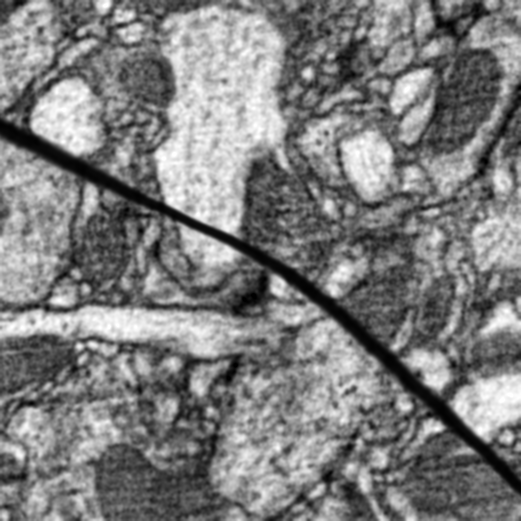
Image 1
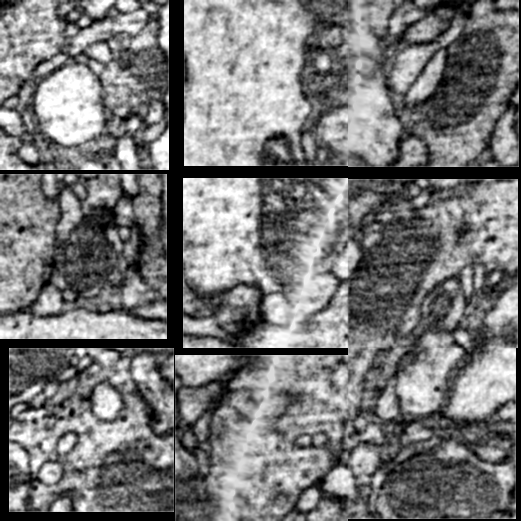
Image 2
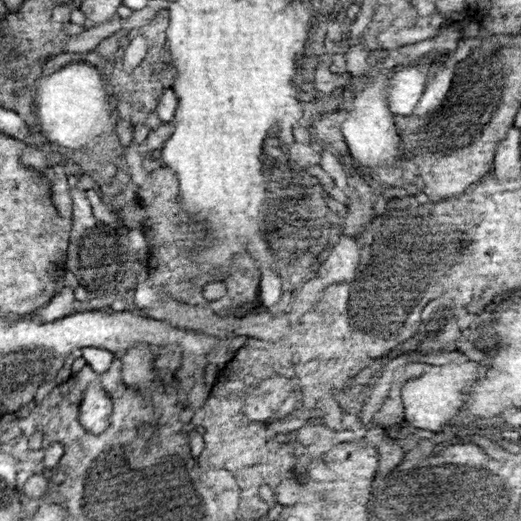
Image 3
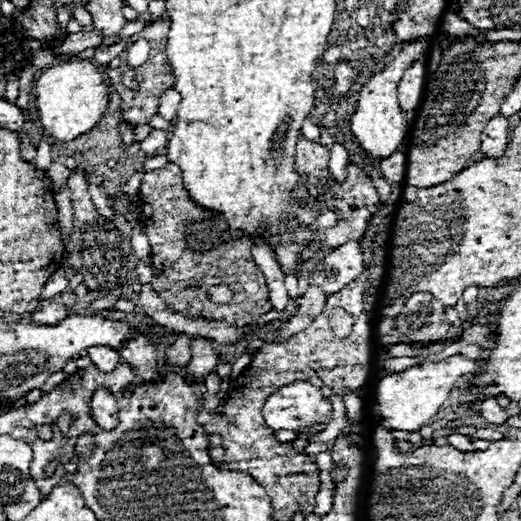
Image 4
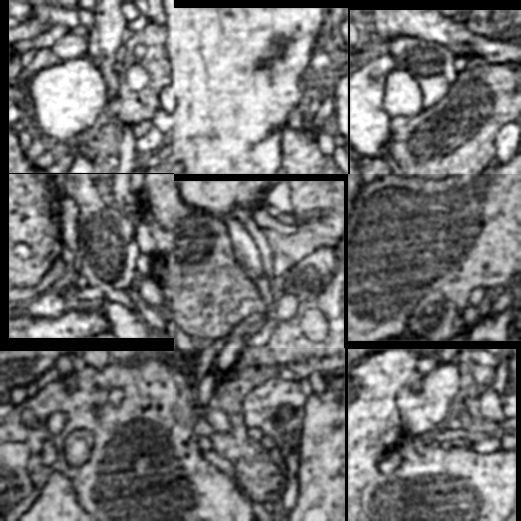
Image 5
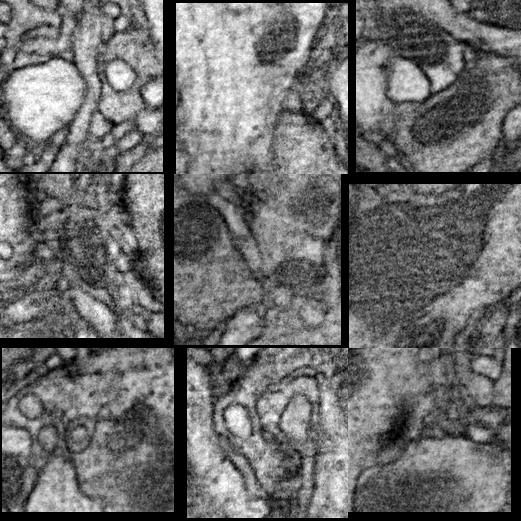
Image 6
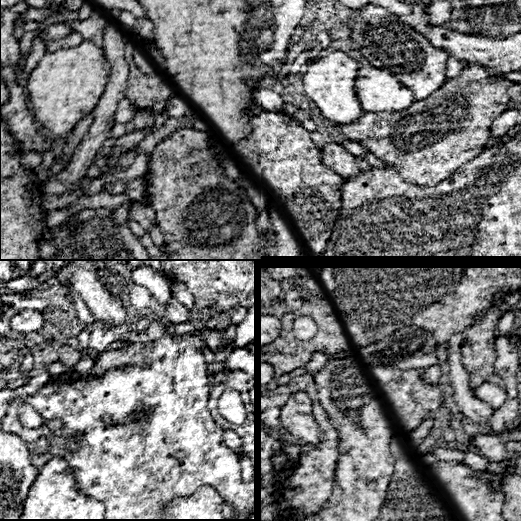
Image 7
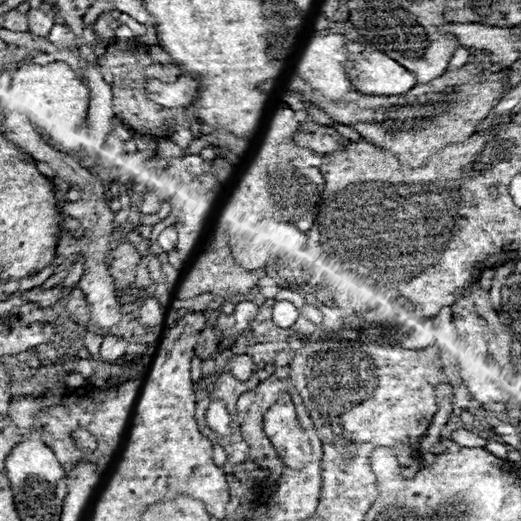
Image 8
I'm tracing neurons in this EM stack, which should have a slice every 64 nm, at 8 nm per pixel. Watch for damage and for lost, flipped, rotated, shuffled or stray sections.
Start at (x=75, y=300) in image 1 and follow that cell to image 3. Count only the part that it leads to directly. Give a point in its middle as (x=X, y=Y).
(x=62, y=305)

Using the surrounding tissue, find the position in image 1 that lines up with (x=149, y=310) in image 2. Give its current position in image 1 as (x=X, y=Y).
(x=166, y=298)

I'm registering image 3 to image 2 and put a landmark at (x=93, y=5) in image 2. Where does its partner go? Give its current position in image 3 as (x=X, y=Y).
(x=100, y=4)

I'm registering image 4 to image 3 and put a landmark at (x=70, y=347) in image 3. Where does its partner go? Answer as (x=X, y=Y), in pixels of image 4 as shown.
(x=74, y=347)

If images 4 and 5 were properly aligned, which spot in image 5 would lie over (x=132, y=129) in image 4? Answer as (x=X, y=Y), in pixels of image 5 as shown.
(x=133, y=127)

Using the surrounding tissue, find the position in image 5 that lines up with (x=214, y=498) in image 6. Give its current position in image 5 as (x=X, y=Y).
(x=198, y=502)

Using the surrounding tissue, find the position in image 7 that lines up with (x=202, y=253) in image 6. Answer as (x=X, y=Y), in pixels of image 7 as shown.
(x=226, y=239)

